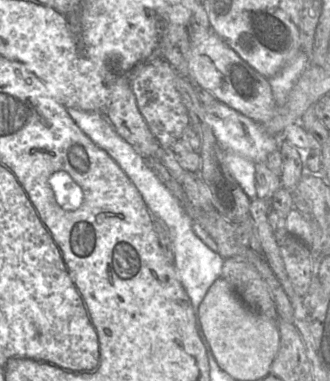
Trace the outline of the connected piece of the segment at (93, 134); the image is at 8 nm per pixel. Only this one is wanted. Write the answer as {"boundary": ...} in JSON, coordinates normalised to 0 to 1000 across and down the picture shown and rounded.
{"boundary":[[[203,286],[236,333],[303,388],[315,391],[406,480],[452,554],[509,598],[527,656],[527,693],[594,819],[627,764],[670,727],[679,680],[639,656],[588,609],[585,575],[552,530],[497,486],[452,428],[345,339],[312,294]]]}

